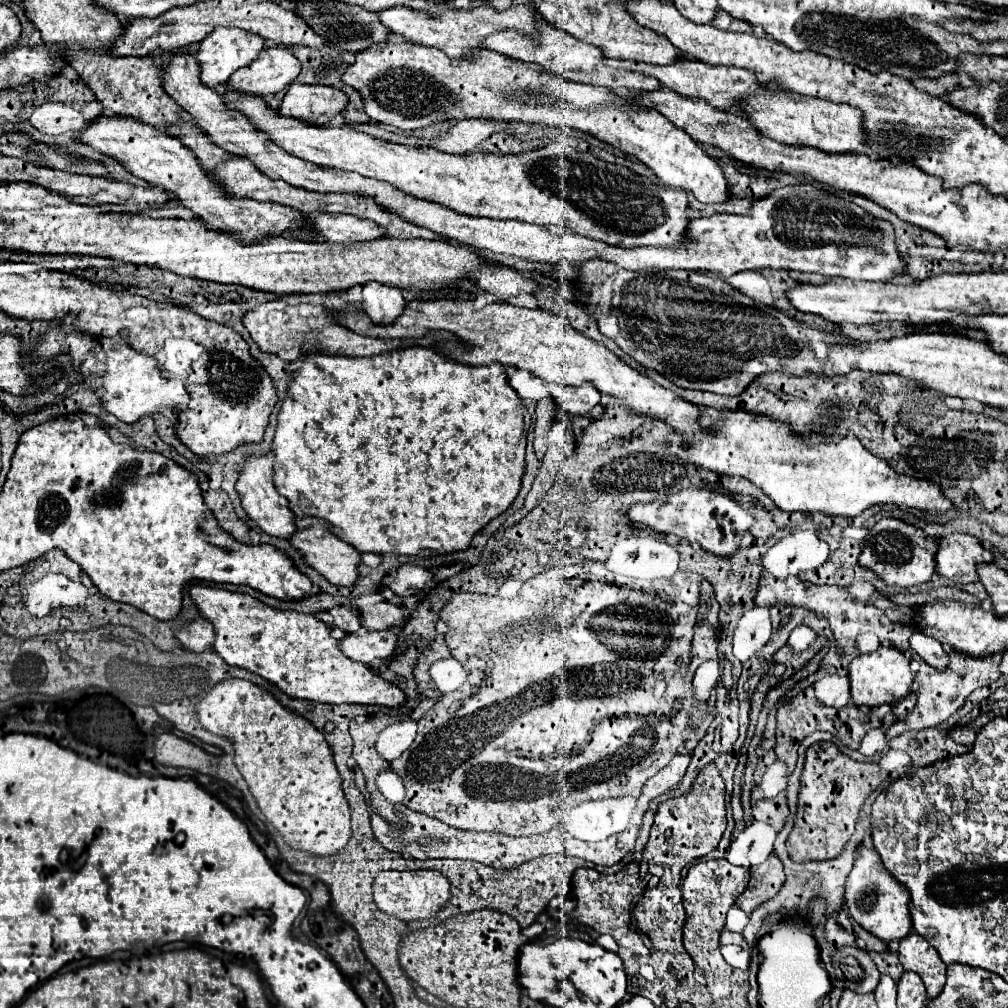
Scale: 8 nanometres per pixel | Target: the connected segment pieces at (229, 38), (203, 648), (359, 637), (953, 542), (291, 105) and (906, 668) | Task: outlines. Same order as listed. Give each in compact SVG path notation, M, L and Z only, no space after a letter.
M216 28L212 36L206 36L200 42L198 62L200 62L200 78L206 86L216 88L218 84L224 84L232 72L236 72L242 66L248 66L252 60L256 60L258 52L264 48L264 38L256 36L252 32L244 32L242 28Z
M198 618L192 624L184 626L180 632L176 632L176 638L180 644L192 652L208 652L212 650L214 640L214 626L210 620Z
M382 630L382 632L358 632L358 634L348 634L344 640L340 640L342 652L358 662L370 664L374 660L386 660L394 654L396 644L400 640L398 632L392 630Z
M950 534L938 540L936 570L956 584L978 582L978 564L992 564L994 554L970 534Z
M294 82L282 100L280 114L318 122L320 116L334 118L342 114L346 106L348 106L348 96L338 88Z
M880 646L876 652L860 654L850 662L848 668L850 676L850 692L856 706L882 706L882 704L894 704L900 698L910 694L910 686L914 682L910 662L904 658L904 654L896 648L884 648Z

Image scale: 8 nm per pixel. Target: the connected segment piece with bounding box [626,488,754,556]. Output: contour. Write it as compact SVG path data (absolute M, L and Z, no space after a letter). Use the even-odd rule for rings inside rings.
M688 488L654 502L632 504L626 510L626 518L634 524L650 526L656 532L676 534L680 538L686 538L688 542L698 544L700 548L716 556L734 554L738 550L740 538L748 532L748 528L754 522L752 514L740 508L732 498L718 492L710 492L710 490L698 490L698 488Z

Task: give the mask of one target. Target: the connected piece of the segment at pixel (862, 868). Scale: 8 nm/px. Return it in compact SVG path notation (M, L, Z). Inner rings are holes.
M858 848L858 858L854 862L854 868L846 882L846 906L850 910L850 916L870 934L880 938L882 942L902 940L912 930L912 918L910 918L910 896L904 886L900 886L890 872L884 868L880 856L876 850Z

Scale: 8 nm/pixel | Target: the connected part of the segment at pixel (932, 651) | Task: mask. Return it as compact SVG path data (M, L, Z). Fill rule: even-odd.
M914 632L910 638L910 648L930 666L934 668L946 668L948 666L948 654L944 652L942 644L938 640L932 640L920 632Z

